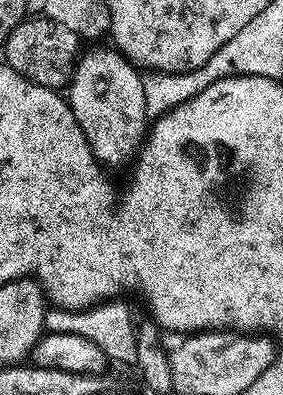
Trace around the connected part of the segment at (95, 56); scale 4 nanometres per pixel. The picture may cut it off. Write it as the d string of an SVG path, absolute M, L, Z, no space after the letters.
M116 48L93 49L78 60L73 71L73 79L67 86L67 100L95 159L105 167L108 165L125 165L134 160L135 154L143 144L147 133L147 118L143 103L142 74L124 53Z

